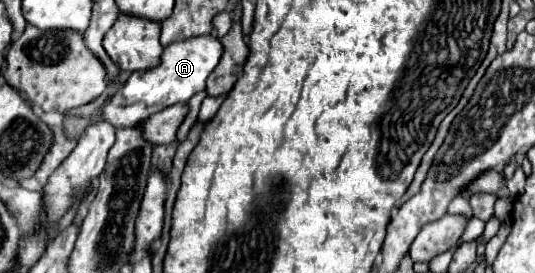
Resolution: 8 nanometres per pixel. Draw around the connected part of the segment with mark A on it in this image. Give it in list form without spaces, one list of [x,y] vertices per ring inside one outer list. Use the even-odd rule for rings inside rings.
[[[215,34],[193,36],[181,42],[173,42],[163,50],[161,64],[147,72],[133,72],[125,86],[111,98],[111,102],[103,108],[103,118],[111,122],[115,128],[135,126],[137,122],[149,118],[155,112],[161,112],[167,106],[177,102],[187,102],[193,94],[205,90],[205,80],[219,64],[223,56],[223,44]]]

